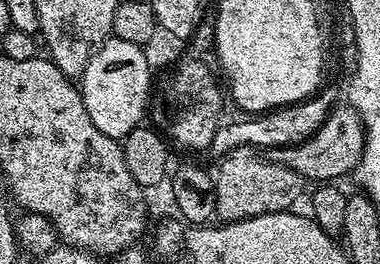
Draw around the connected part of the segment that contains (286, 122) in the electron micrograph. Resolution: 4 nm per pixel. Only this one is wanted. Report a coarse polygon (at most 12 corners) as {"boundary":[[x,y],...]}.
{"boundary":[[323,89],[246,121],[223,123],[209,153],[298,145],[339,101]]}

